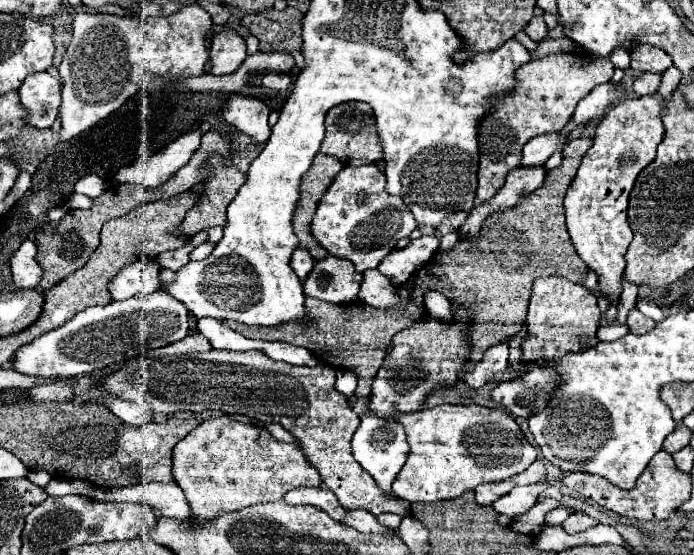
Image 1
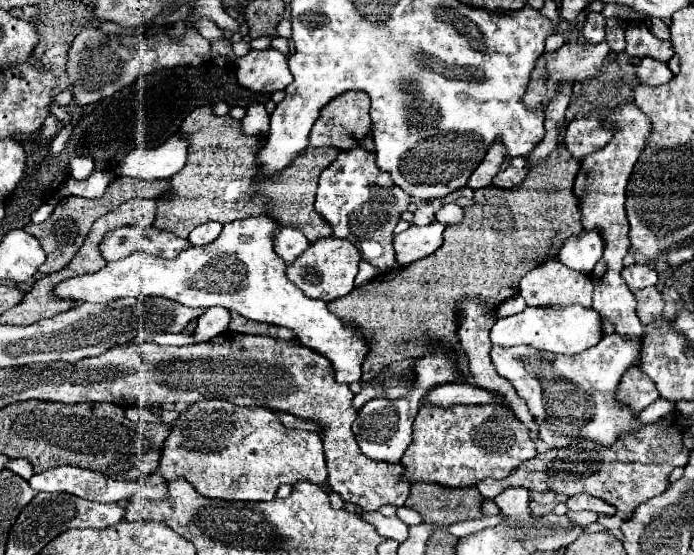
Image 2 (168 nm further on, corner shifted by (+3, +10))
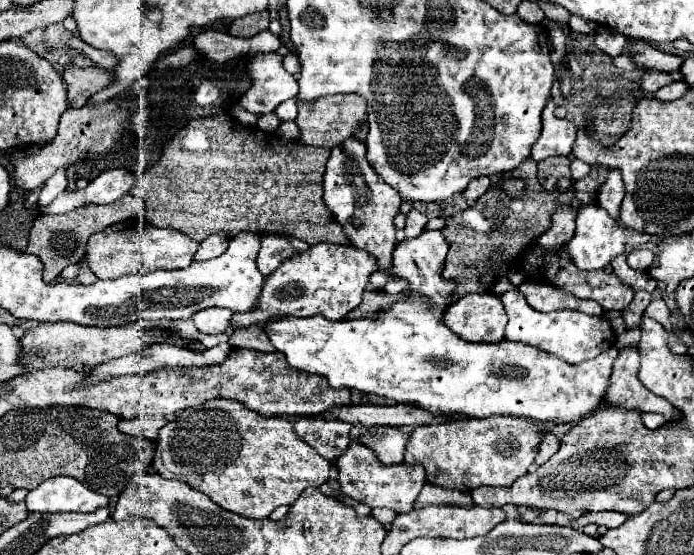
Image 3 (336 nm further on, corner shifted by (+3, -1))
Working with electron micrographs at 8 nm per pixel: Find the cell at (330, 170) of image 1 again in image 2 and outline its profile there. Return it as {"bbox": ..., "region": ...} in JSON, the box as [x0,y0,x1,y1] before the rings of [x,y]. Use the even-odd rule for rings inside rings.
{"bbox":[153,106,339,242],"region":[[[201,106],[183,120],[181,138],[189,142],[187,164],[181,172],[169,178],[169,196],[157,198],[157,216],[153,222],[157,228],[171,230],[177,236],[187,238],[195,226],[209,220],[229,224],[239,218],[267,214],[281,226],[301,230],[309,242],[333,234],[331,226],[315,210],[313,202],[319,174],[335,160],[339,154],[337,148],[307,146],[307,150],[301,152],[289,168],[285,168],[285,172],[277,172],[277,176],[255,184],[255,178],[259,176],[257,152],[265,146],[267,136],[245,136],[239,120],[217,116],[211,106]]]}

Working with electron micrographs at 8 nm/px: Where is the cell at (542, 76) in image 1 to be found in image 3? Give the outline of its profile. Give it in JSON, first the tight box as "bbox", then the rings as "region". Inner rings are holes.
{"bbox":[463,177,491,199],"region":[[[477,177],[477,179],[473,179],[469,185],[467,185],[467,189],[463,191],[463,195],[467,197],[467,199],[479,199],[487,189],[491,187],[491,179],[489,177]]]}

